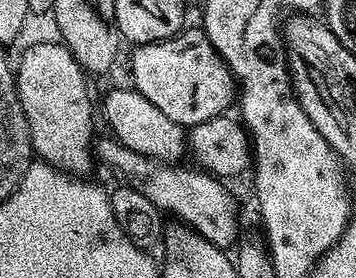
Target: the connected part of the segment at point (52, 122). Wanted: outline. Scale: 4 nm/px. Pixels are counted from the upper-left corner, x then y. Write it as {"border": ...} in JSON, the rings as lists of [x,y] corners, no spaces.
{"border":[[[34,44],[22,57],[16,60],[16,79],[18,100],[27,116],[28,130],[31,134],[31,146],[33,155],[41,163],[50,164],[53,168],[59,168],[61,172],[71,174],[86,174],[90,163],[95,163],[96,156],[92,151],[94,136],[94,116],[96,120],[96,104],[90,101],[90,92],[86,89],[87,73],[74,60],[73,54],[65,44]]]}

